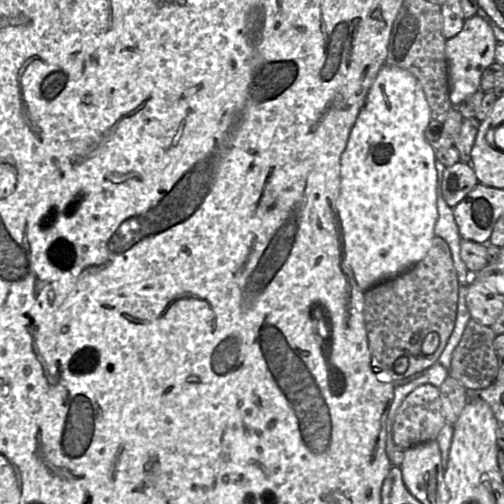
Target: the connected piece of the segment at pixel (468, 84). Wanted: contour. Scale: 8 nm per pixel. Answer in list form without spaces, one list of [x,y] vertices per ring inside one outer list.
[[[477,14],[465,19],[462,30],[446,41],[449,97],[453,107],[458,106],[480,89],[480,79],[484,70],[495,62],[496,43],[492,28]]]

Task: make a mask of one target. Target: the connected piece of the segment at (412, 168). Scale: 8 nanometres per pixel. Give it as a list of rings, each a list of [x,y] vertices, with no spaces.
[[[382,66],[340,156],[342,246],[345,261],[363,291],[418,263],[435,236],[436,150],[425,138],[430,121],[431,110],[418,79],[402,68]]]

